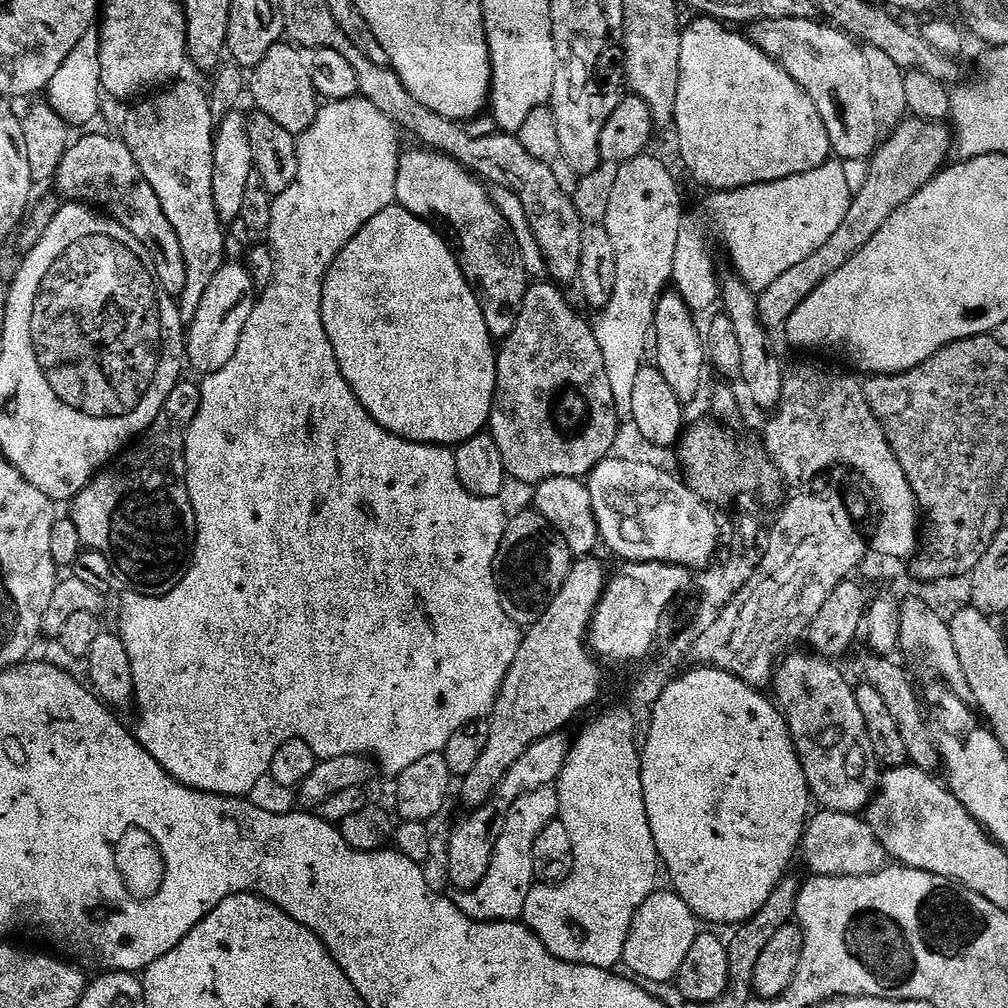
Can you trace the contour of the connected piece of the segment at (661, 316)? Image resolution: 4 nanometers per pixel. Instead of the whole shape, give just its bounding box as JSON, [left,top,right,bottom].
[652,290,706,402]

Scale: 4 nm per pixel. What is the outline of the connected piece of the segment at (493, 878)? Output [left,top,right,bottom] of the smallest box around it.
[450,786,560,921]

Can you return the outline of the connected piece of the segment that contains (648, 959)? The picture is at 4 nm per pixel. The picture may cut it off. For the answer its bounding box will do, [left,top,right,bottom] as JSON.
[623,890,698,984]

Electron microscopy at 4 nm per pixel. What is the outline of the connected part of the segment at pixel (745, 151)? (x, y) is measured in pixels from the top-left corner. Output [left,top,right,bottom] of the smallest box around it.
[674,18,832,192]

